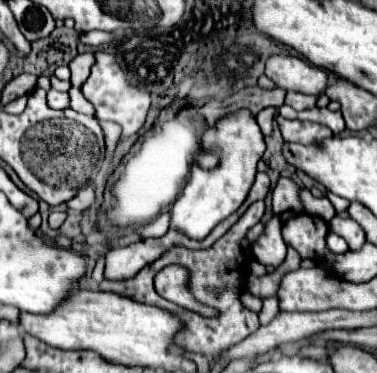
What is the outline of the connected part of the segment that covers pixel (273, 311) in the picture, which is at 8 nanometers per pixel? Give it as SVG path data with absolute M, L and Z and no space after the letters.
M277 295L265 297L265 299L263 299L263 309L261 309L261 313L259 313L261 325L267 325L277 313L279 313L279 301L277 301Z

